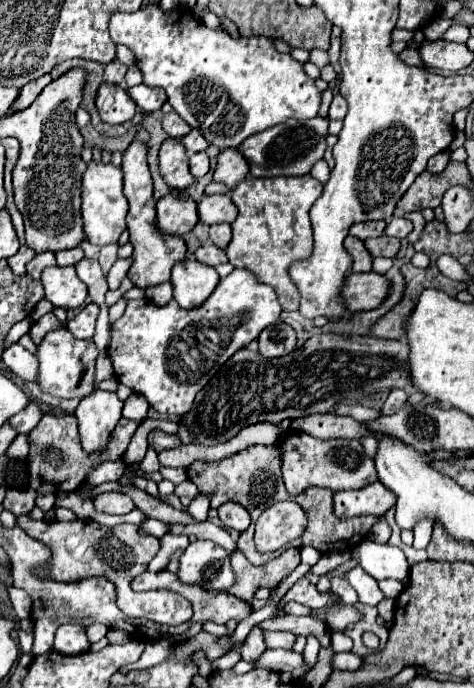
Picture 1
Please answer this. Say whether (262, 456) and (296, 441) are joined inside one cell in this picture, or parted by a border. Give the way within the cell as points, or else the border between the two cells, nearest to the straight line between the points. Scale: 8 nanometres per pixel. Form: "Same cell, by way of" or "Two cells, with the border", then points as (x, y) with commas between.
Two cells, with the border (280, 444), (281, 448), (283, 449), (281, 478), (283, 478), (285, 488), (288, 490), (288, 493), (291, 493), (293, 496)

